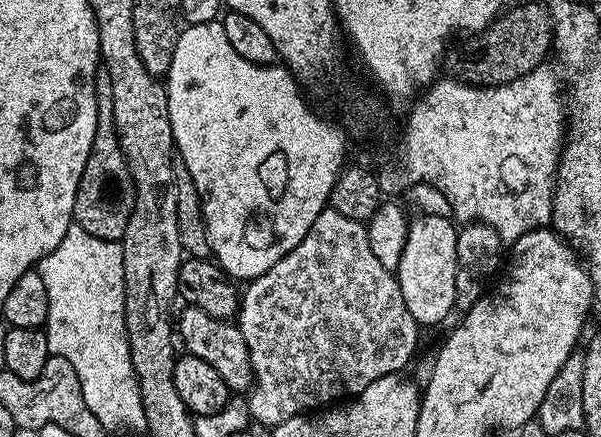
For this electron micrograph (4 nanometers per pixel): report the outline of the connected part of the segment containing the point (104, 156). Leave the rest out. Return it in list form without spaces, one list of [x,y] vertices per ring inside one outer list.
[[[96,91],[96,132],[90,157],[86,157],[86,169],[82,169],[82,177],[78,181],[72,218],[75,226],[86,229],[86,233],[94,237],[120,241],[135,208],[136,186],[120,148],[114,121],[114,91]]]

